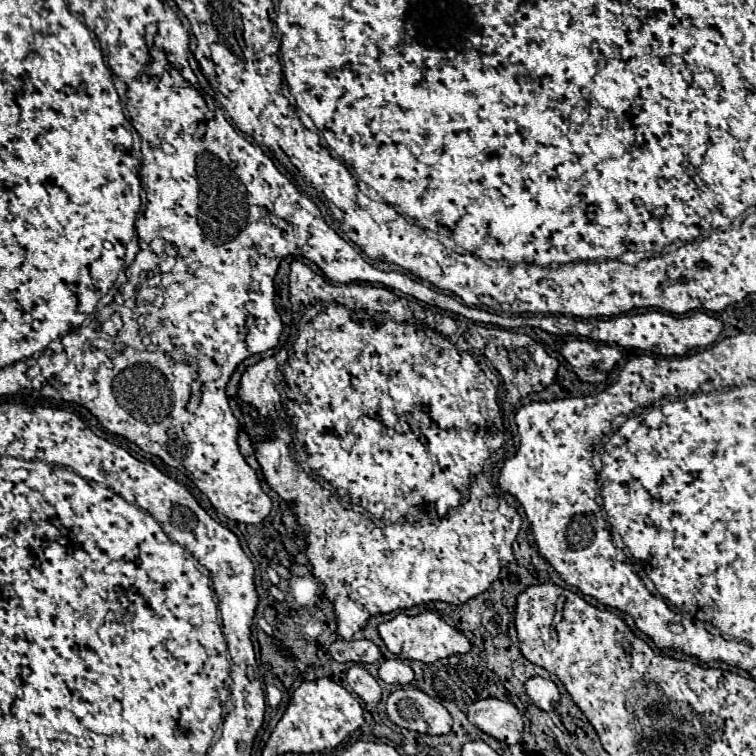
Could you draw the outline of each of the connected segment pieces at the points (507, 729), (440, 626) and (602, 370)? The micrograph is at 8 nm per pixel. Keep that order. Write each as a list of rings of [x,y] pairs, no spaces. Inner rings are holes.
[[[481,699],[469,705],[467,719],[483,733],[515,745],[523,737],[523,719],[513,703],[499,699]]]
[[[421,613],[415,617],[397,615],[395,619],[379,625],[379,635],[385,641],[387,649],[397,655],[399,659],[417,659],[423,663],[433,663],[439,659],[445,659],[455,653],[467,653],[471,649],[469,639],[457,631],[455,627],[447,625],[439,615],[435,613]]]
[[[573,339],[561,347],[561,355],[573,367],[577,377],[587,383],[603,383],[621,359],[621,351],[607,343]]]

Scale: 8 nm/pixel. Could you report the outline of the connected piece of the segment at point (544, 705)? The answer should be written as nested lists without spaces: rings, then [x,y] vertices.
[[[531,677],[525,681],[525,691],[529,699],[543,711],[551,713],[559,705],[559,689],[551,679]]]

